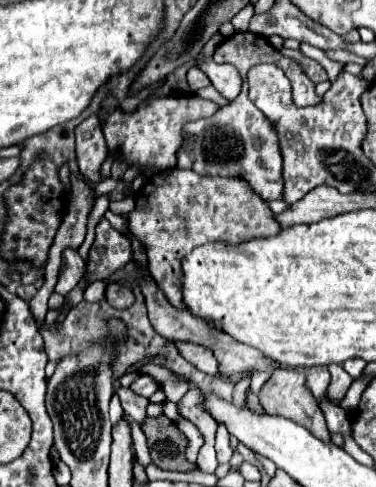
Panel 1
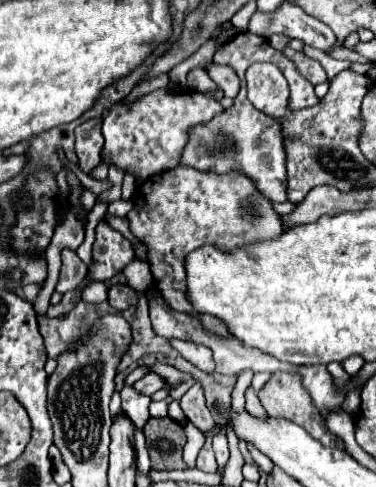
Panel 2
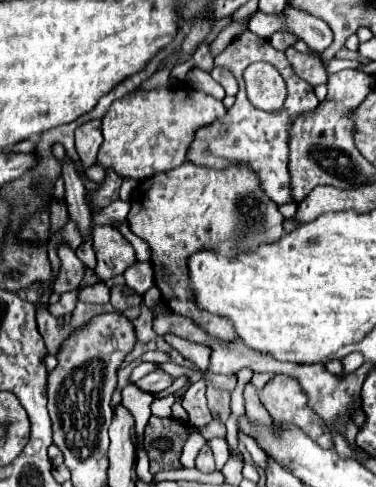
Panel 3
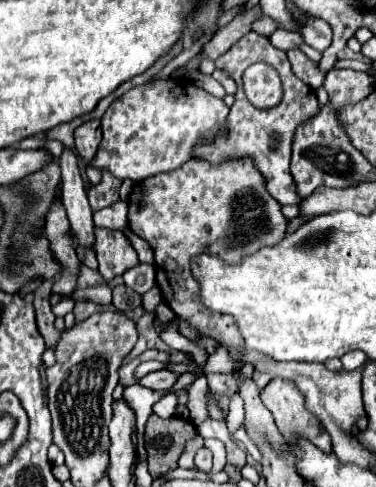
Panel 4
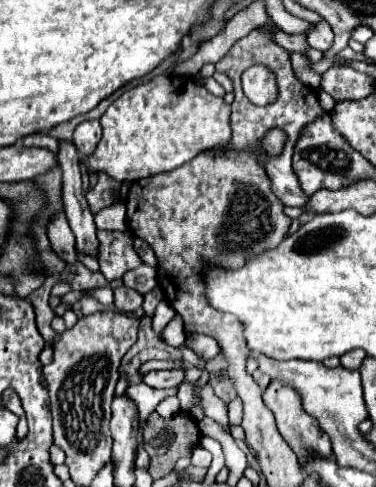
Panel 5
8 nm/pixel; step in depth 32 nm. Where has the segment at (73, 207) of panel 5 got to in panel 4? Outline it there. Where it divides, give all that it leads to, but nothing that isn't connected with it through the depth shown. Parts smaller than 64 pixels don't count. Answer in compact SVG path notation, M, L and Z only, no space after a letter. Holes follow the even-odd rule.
M64 148L60 156L62 168L62 204L66 206L70 226L80 240L80 246L94 246L94 222L92 222L92 208L86 198L84 180L78 170L78 158Z

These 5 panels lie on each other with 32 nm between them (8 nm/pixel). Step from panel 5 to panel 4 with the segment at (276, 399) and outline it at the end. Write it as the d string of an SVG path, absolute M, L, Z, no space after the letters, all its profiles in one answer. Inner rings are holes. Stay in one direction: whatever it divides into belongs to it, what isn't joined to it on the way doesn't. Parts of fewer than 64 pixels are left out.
M272 378L268 386L260 392L264 406L272 412L280 432L290 438L294 432L312 440L320 450L330 452L332 442L328 432L322 428L320 420L304 406L304 396L292 380Z

